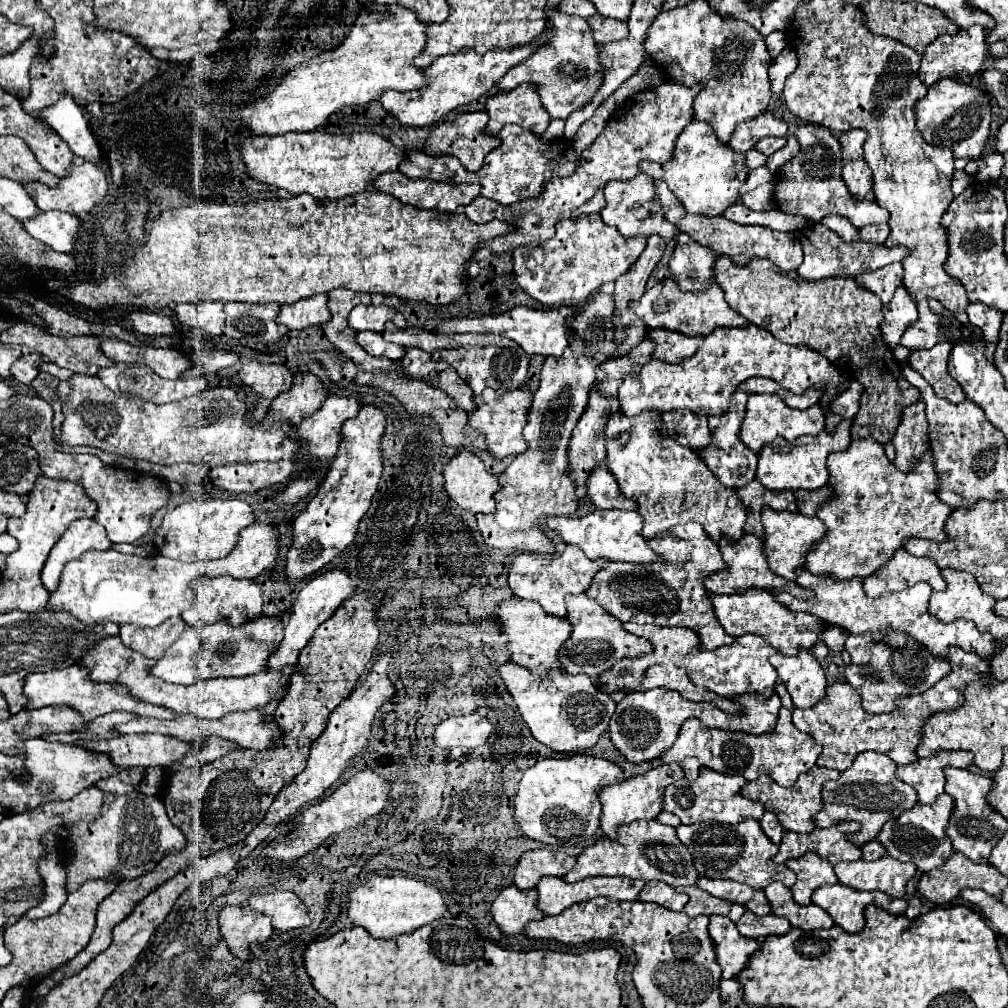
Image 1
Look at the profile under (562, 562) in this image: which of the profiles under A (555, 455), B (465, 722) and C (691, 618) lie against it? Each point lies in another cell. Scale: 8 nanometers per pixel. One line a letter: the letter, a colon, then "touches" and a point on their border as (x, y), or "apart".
A: touches (545, 555)
B: apart
C: touches (594, 577)

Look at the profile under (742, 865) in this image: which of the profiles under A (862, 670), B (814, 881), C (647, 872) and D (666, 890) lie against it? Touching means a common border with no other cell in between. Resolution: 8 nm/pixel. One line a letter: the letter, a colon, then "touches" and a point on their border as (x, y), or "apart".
A: apart
B: touches (794, 874)
C: touches (688, 850)
D: apart

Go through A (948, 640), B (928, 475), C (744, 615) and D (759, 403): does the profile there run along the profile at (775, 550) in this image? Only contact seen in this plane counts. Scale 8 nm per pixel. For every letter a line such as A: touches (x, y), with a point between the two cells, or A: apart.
A: touches (796, 571)
B: touches (818, 541)
C: apart
D: apart

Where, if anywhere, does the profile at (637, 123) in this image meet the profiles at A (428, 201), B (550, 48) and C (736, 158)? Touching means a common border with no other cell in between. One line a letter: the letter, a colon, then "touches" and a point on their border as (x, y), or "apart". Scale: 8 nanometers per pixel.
A: touches (472, 199)
B: apart
C: touches (672, 153)

